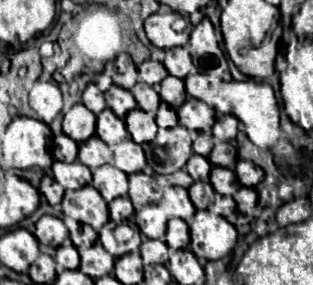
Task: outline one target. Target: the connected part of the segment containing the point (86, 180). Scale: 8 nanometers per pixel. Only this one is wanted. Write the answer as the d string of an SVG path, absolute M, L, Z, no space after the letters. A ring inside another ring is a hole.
M56 161L52 165L52 177L64 189L80 189L80 187L92 183L90 169L86 165L80 165L78 161L74 161L74 163L60 163L60 161Z

